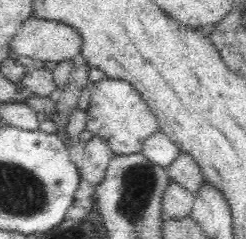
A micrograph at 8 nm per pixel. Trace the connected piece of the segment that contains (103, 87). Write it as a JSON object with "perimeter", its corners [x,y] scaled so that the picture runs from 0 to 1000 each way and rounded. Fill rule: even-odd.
{"perimeter":[[[435,326],[366,356],[366,431],[350,452],[350,540],[419,582],[463,649],[577,636],[581,590],[646,544],[642,502],[537,351]]]}

